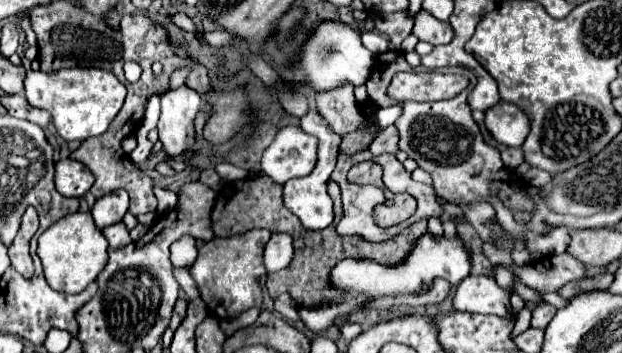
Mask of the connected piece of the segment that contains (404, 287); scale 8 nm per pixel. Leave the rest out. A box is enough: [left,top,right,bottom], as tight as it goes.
[298,233,470,333]

